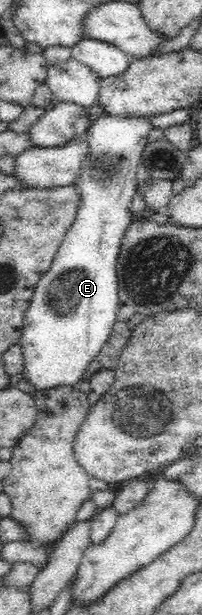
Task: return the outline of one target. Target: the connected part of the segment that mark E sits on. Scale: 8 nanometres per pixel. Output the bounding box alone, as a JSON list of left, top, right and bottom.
[19,114,154,391]

